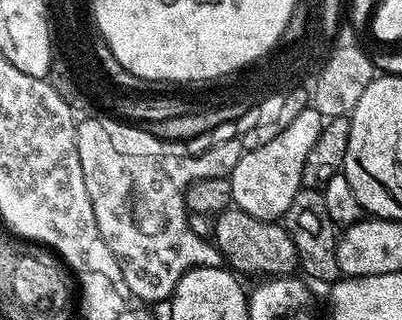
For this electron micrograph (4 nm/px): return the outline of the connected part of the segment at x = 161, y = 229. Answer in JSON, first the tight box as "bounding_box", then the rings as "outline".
{"bounding_box":[77,114,245,302],"outline":[[[108,114],[81,119],[77,123],[78,153],[98,229],[121,263],[125,289],[140,299],[137,301],[164,302],[191,268],[219,268],[225,263],[224,255],[216,249],[215,243],[198,238],[198,234],[190,230],[190,213],[184,195],[191,184],[202,178],[231,177],[234,166],[238,166],[238,158],[245,152],[244,142],[240,138],[220,140],[213,148],[195,156],[192,152],[179,152],[176,149],[179,147],[156,137],[147,127],[135,128],[132,124]]]}

